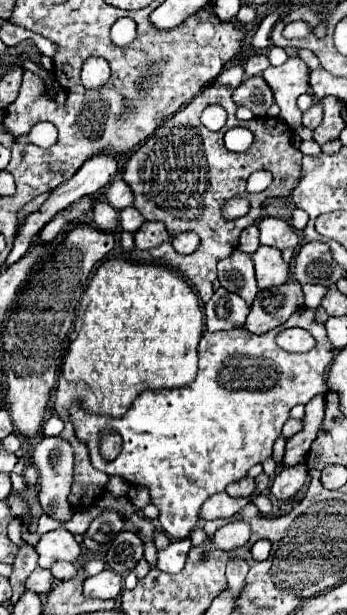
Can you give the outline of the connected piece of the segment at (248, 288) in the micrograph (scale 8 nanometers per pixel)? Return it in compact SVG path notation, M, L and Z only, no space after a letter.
M235 249L229 257L225 257L217 263L217 271L219 271L221 287L241 295L247 301L247 305L253 303L253 299L257 295L257 283L255 283L251 255Z

